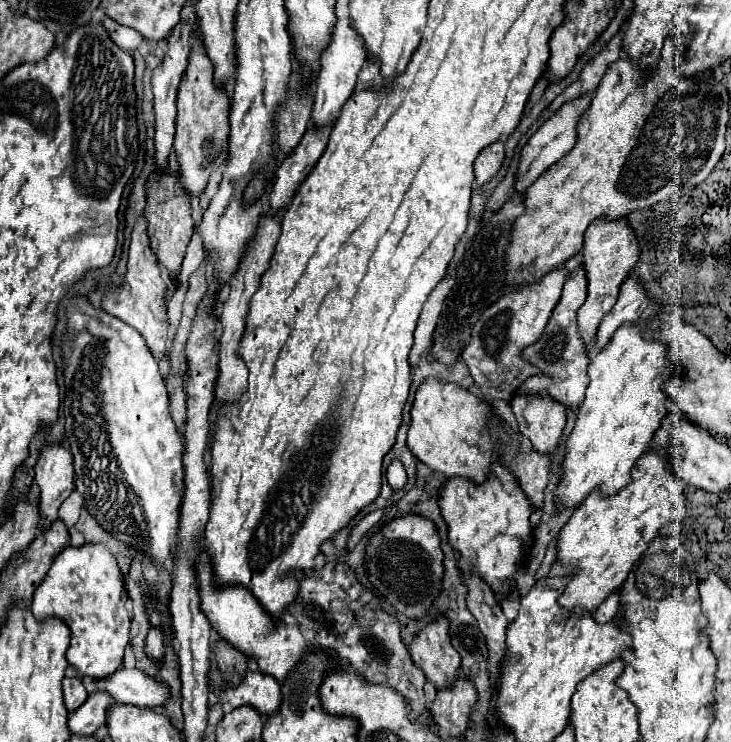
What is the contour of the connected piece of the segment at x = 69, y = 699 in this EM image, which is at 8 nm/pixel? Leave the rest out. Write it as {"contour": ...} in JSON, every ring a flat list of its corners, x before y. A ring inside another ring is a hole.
{"contour":[[64,677,62,689,64,689,64,703,66,703,68,711,76,711,88,697,88,693,78,677]]}

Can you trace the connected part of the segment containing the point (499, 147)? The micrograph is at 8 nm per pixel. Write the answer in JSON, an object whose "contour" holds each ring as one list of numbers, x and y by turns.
{"contour":[[504,139,492,143,480,151,474,161,474,173,480,173,480,185,484,185,490,177,494,177,504,161]]}

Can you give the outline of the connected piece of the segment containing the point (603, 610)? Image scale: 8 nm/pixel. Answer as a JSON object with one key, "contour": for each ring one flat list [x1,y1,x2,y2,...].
{"contour":[[616,591,598,607,598,611,594,613,594,621,596,623,608,623,610,617,614,617,618,613,618,607,620,607,620,601,618,601,618,591]]}

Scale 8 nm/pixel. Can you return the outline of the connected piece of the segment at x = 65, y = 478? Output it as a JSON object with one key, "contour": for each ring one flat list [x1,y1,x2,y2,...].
{"contour":[[68,443,44,445,34,471,34,481,40,487,40,513,46,517,44,527,48,527,58,519,62,501,74,491,74,467]]}

